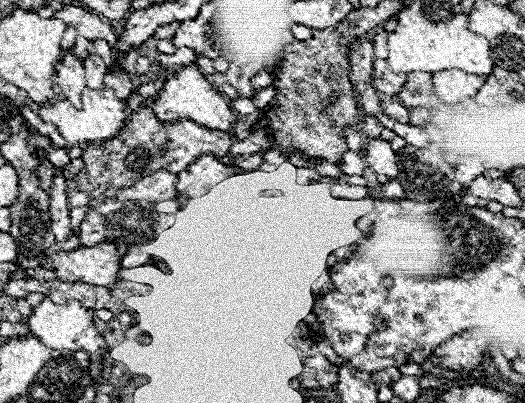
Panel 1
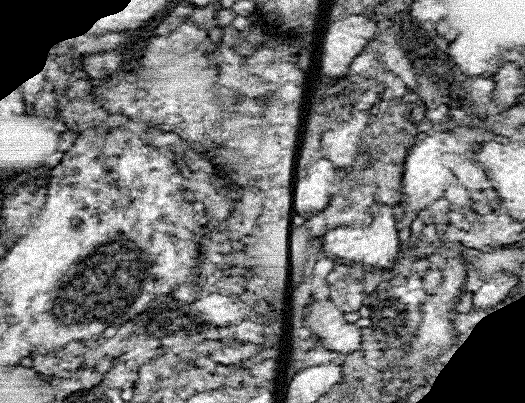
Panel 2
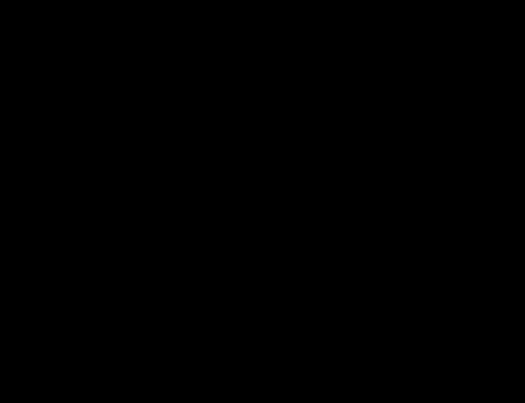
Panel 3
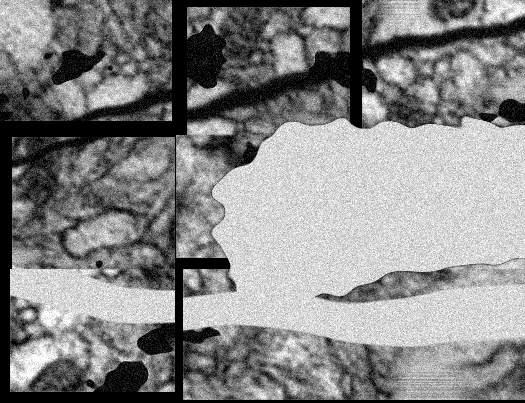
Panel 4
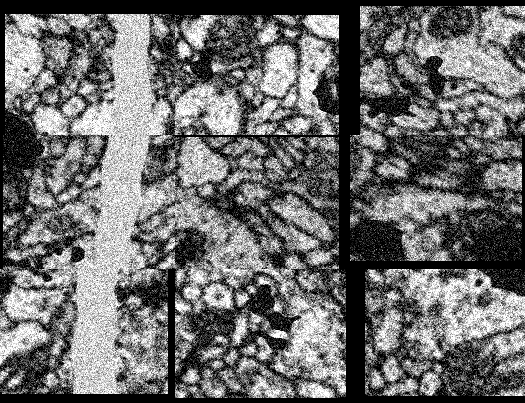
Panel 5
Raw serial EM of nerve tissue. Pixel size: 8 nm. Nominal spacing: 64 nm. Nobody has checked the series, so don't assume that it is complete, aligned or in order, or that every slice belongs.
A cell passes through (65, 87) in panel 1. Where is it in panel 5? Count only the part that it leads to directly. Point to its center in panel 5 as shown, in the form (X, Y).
(53, 127)

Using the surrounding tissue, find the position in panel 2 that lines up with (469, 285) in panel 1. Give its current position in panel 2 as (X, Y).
(65, 262)

